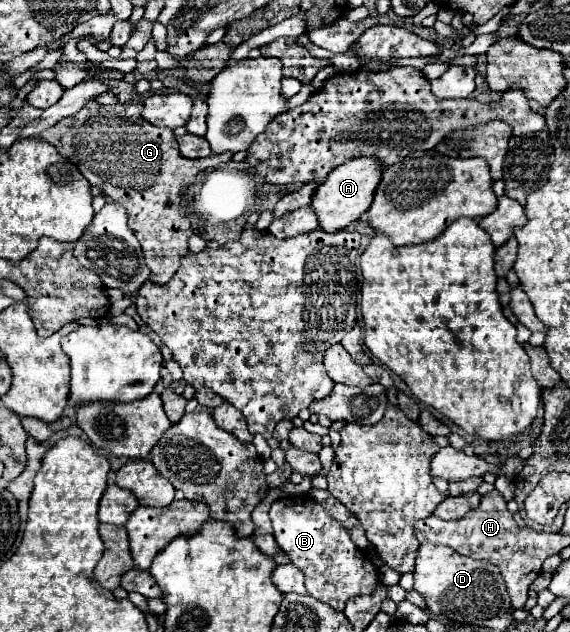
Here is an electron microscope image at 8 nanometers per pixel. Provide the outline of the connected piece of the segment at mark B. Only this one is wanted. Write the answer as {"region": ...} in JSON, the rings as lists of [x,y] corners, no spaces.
{"region":[[[311,496],[275,500],[271,506],[271,522],[277,544],[291,558],[291,564],[297,564],[297,568],[303,570],[305,586],[313,598],[329,604],[333,610],[343,612],[349,598],[373,594],[377,588],[377,566],[363,550],[351,542],[345,526],[331,518],[327,510]]]}

